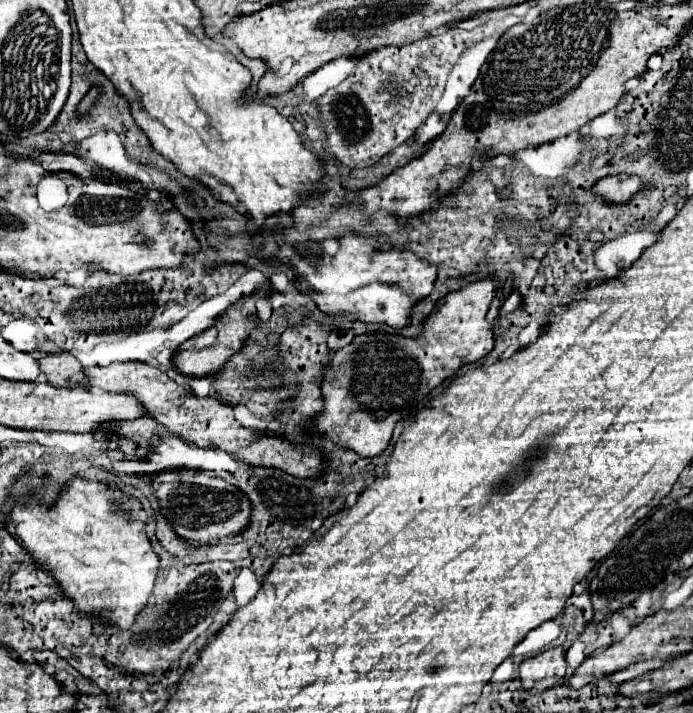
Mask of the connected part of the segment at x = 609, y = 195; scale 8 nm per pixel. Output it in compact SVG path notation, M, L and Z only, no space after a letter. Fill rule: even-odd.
M613 175L605 177L595 185L595 191L611 203L627 203L645 185L637 175Z

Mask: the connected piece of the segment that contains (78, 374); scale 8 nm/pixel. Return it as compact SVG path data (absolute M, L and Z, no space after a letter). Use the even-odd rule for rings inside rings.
M55 353L39 359L41 373L53 387L91 387L81 363L71 353Z

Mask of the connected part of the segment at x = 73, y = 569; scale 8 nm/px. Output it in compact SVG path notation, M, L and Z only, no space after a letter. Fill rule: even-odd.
M75 479L75 481L71 481L71 483L65 487L65 491L59 495L59 501L57 501L53 507L45 507L45 505L37 503L37 499L35 499L33 495L29 495L21 505L17 505L15 509L11 509L11 525L9 525L9 527L13 527L13 529L11 529L11 535L13 535L17 541L21 541L23 547L37 559L39 567L41 567L41 569L47 569L47 571L59 581L61 589L63 589L65 595L75 603L75 607L77 607L79 611L83 611L83 613L87 613L87 615L97 615L97 617L101 617L105 623L117 625L117 627L121 627L121 629L127 629L127 627L131 627L131 625L135 623L135 615L143 609L147 597L151 595L153 585L155 585L155 577L157 577L157 569L159 569L159 557L153 553L153 547L151 547L151 543L147 541L147 537L145 537L145 523L143 523L143 519L145 519L145 513L141 511L141 503L137 503L135 499L125 497L119 489L111 489L111 487L107 487L107 485L103 485L103 483L95 483L95 481Z

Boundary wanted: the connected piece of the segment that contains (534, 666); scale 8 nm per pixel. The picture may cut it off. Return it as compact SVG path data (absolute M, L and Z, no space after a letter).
M553 647L535 657L525 659L519 667L519 681L525 691L539 693L559 685L559 681L565 677L565 669L565 651Z

